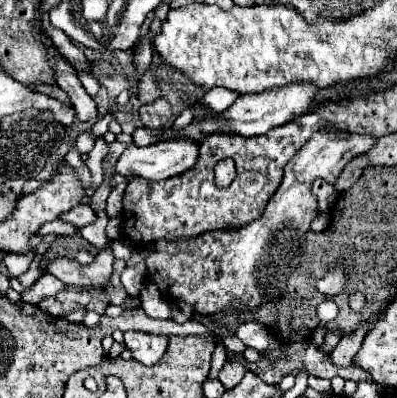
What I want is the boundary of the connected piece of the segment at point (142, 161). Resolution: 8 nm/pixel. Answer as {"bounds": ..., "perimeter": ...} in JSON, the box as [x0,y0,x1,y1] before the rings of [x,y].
{"bounds":[116,139,198,181],"perimeter":[[[172,139],[154,143],[154,147],[128,147],[116,163],[116,173],[160,181],[190,171],[194,163],[198,163],[198,143]]]}

